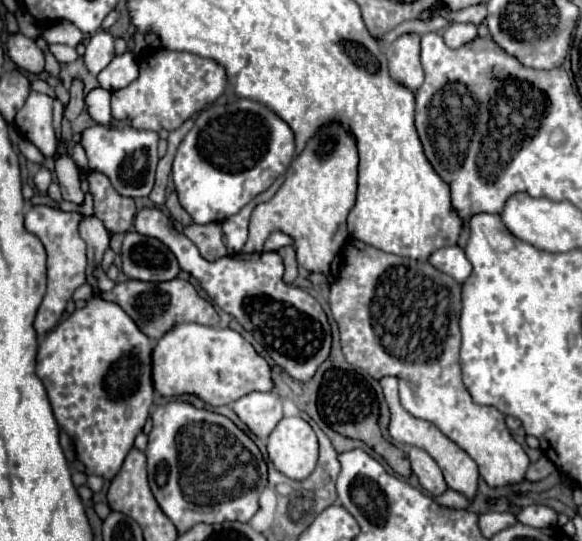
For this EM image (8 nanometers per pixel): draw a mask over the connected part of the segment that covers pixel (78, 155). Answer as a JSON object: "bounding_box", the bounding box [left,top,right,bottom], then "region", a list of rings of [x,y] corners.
{"bounding_box":[71,134,89,170],"region":[[[75,134],[75,148],[71,150],[71,158],[75,160],[75,164],[79,166],[79,170],[89,170],[87,168],[87,158],[85,158],[85,152],[81,150],[79,146],[79,134]]]}

